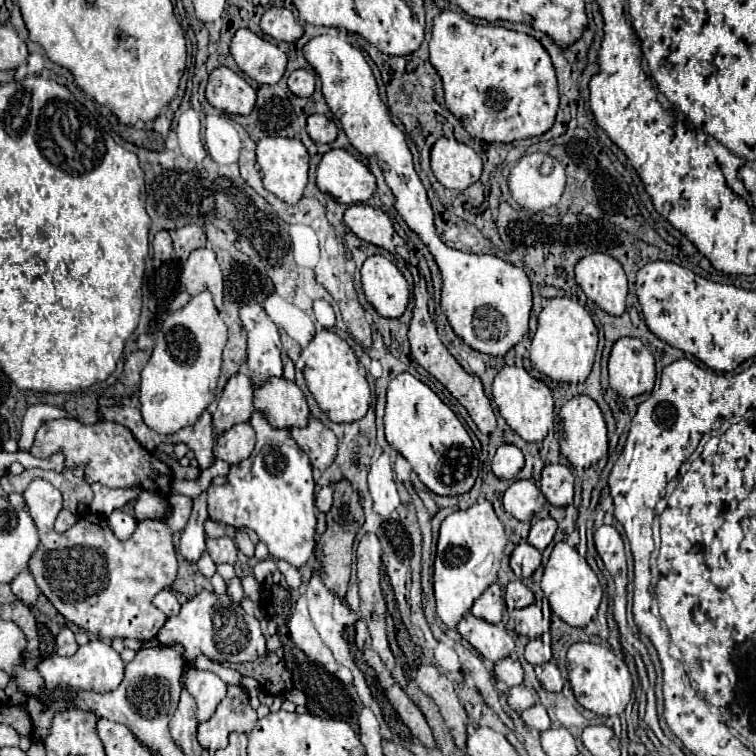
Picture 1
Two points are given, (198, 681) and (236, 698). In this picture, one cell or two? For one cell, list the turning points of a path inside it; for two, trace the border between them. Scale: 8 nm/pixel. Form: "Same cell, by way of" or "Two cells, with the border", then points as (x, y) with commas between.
Two cells, with the border (199, 722), (205, 722), (212, 718), (218, 704), (226, 697), (227, 686)

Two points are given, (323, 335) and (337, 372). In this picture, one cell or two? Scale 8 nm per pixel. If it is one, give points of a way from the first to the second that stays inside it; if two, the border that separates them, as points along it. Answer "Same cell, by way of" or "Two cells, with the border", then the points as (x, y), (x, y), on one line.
Same cell, by way of (334, 346)

